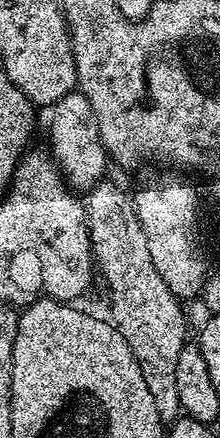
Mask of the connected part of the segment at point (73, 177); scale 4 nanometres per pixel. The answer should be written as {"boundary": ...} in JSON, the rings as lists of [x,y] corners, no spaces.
{"boundary":[[[74,89],[71,94],[63,96],[58,103],[53,104],[51,114],[53,116],[49,119],[48,150],[70,188],[88,193],[96,183],[106,178],[105,163],[107,164],[107,152],[101,144],[91,101],[87,101],[87,97],[80,90]]]}

